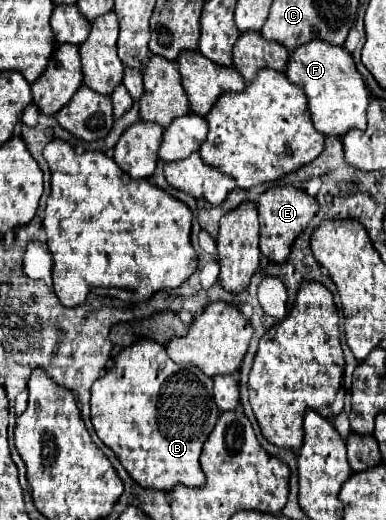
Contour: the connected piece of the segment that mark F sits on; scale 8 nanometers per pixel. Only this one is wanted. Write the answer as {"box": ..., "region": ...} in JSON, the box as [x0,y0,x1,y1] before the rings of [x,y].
{"box":[284,39,368,137],"region":[[[312,39],[290,53],[290,61],[284,73],[294,85],[304,89],[314,127],[320,133],[342,137],[350,129],[366,127],[368,89],[354,65],[352,55],[342,45],[332,45],[320,39]]]}

